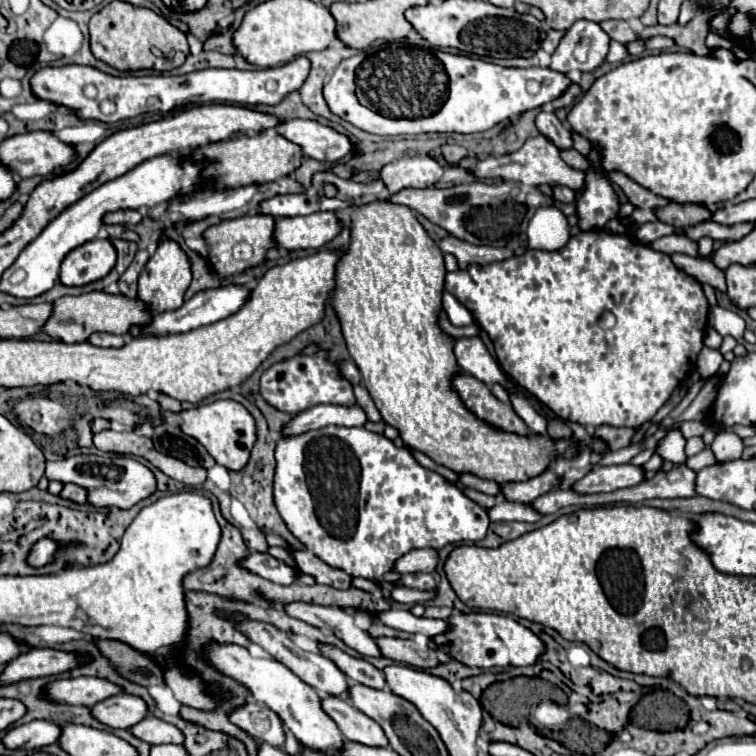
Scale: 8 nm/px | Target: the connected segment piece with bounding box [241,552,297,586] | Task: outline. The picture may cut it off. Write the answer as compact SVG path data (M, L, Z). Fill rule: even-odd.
M249 552L241 560L241 568L249 570L251 574L257 574L261 578L267 578L271 582L283 584L283 586L297 580L297 572L293 568L289 568L281 560L273 558L271 554L263 554L263 552Z

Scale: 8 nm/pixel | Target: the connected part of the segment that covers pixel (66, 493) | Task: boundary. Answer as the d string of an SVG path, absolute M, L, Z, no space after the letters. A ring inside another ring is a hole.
M65 484L63 490L59 492L59 496L65 498L65 500L71 500L71 502L75 502L75 504L85 504L85 500L87 500L87 490L81 488L81 486Z

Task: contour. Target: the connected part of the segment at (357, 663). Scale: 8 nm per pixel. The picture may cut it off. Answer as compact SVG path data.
M317 644L319 652L327 658L331 658L337 668L353 682L361 682L365 686L371 686L371 688L383 688L385 686L385 676L379 668L375 668L371 662L363 660L363 658L353 658L349 654L345 654L343 650L339 650L337 646L331 646L331 644Z

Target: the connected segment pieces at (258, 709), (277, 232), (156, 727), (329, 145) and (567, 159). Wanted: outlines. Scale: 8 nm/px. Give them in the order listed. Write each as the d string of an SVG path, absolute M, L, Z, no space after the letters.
M253 700L231 708L229 720L247 734L251 734L257 742L267 742L275 748L283 748L287 742L281 718L277 718L277 714L273 714L273 710L269 710L267 706L261 706Z
M333 212L275 218L273 240L277 250L285 248L293 252L293 250L305 250L305 248L321 248L323 244L333 240L339 230L341 226Z
M147 716L143 718L141 722L137 722L137 726L131 726L127 728L135 738L147 742L147 744L183 744L183 734L177 726L173 724L167 724L165 720L159 720L159 718L153 718L153 716Z
M301 118L283 120L281 126L275 126L273 130L265 130L265 132L281 134L289 142L301 146L301 152L305 156L321 162L339 162L353 148L347 136L315 120L301 120Z
M569 148L569 150L561 150L561 158L563 158L563 162L569 166L569 168L573 168L573 170L587 170L587 160L575 150L575 148Z

